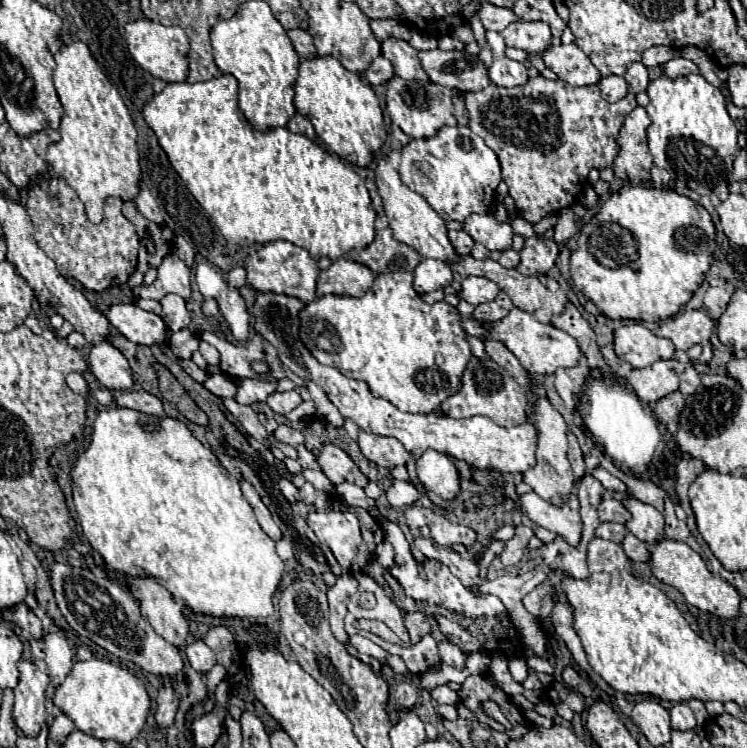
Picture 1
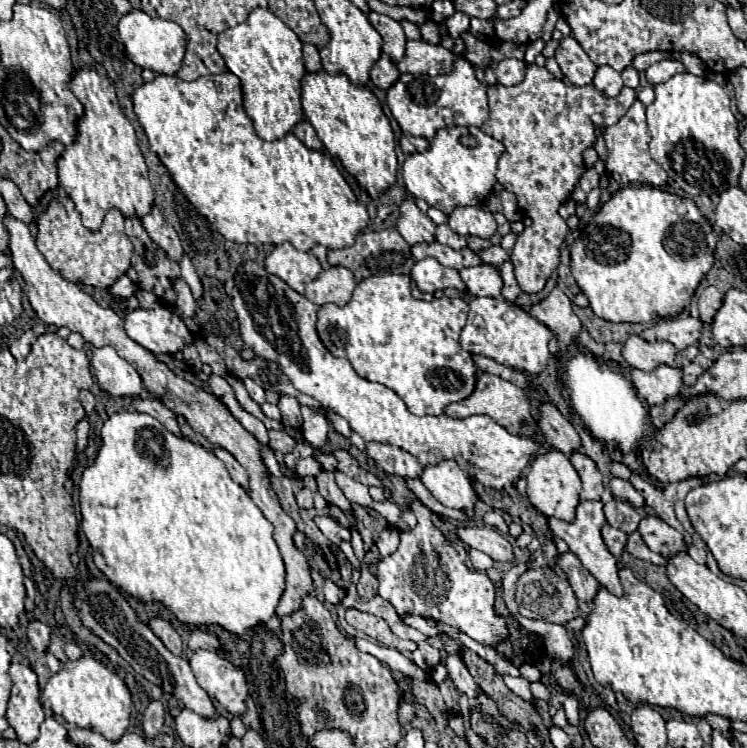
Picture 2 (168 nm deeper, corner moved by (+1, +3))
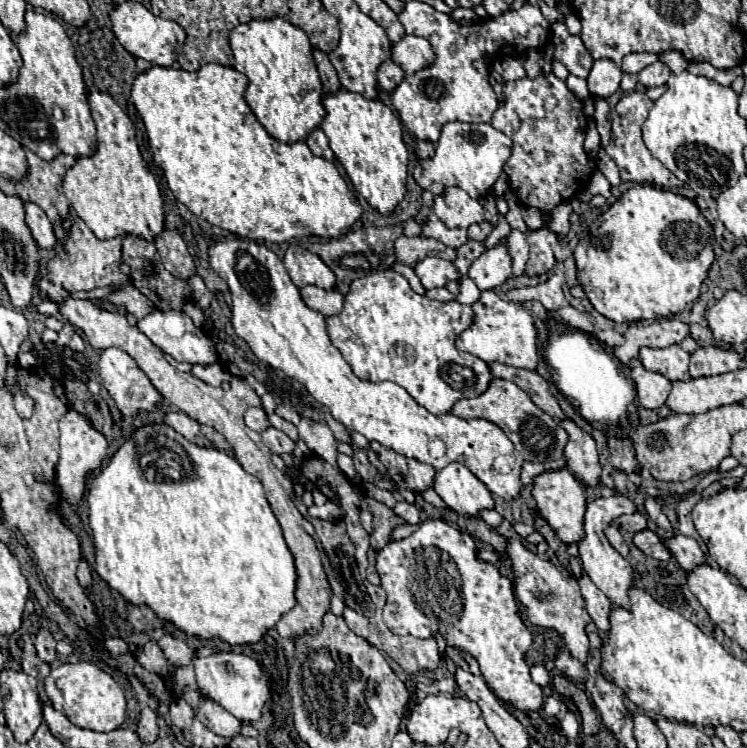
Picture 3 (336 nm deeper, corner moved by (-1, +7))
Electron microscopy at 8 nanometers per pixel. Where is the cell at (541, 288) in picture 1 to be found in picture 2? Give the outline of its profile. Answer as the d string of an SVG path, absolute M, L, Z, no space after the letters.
M434 242L434 244L416 244L412 246L412 254L416 260L424 260L428 256L436 258L440 264L448 266L448 268L454 268L454 270L462 270L462 268L468 268L468 266L476 266L476 264L482 264L480 256L468 248L462 248L462 250L452 250L440 242Z

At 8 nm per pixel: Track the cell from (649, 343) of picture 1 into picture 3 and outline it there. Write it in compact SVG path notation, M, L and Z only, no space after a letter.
M678 344L668 348L642 348L640 360L646 370L668 376L670 382L690 380L690 374L688 374L690 354L684 352Z

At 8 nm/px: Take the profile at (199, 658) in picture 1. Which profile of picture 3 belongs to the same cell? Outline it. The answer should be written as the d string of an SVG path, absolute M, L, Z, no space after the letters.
M216 652L206 658L196 658L194 672L202 696L220 704L240 722L244 724L256 722L262 716L262 708L270 700L270 686L268 686L268 676L264 674L262 666L254 658L234 652Z

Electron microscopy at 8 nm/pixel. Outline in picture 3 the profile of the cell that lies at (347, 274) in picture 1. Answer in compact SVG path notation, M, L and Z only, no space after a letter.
M302 286L300 296L308 308L320 312L322 316L334 316L342 312L344 296L338 290L322 290L318 286Z

